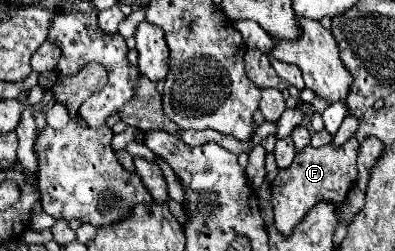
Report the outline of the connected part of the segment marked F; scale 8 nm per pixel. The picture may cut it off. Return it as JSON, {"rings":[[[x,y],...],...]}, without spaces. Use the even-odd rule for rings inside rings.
{"rings":[[[350,137],[344,145],[336,147],[334,143],[326,147],[304,147],[296,153],[292,165],[288,169],[280,169],[276,179],[272,181],[272,205],[274,205],[274,225],[284,235],[284,231],[292,231],[302,217],[320,201],[332,201],[340,205],[350,191],[350,183],[356,181],[356,155],[358,155],[358,139]]]}

